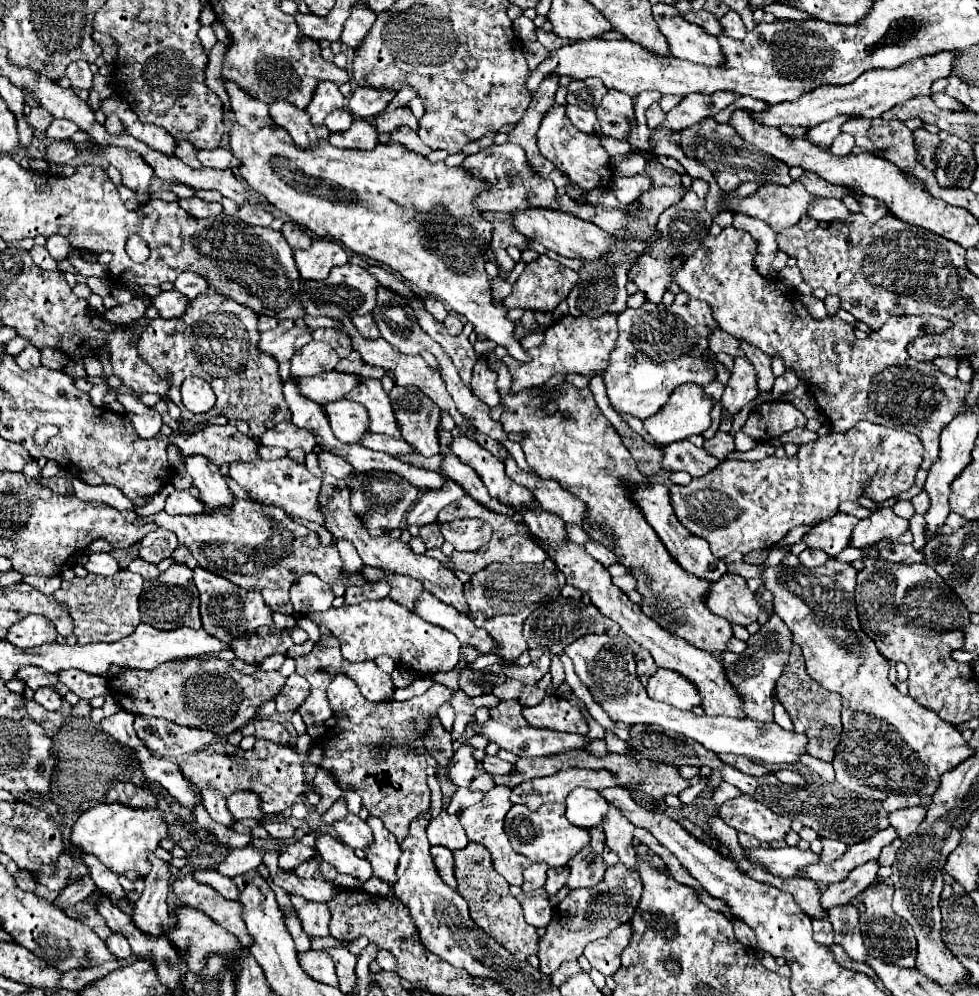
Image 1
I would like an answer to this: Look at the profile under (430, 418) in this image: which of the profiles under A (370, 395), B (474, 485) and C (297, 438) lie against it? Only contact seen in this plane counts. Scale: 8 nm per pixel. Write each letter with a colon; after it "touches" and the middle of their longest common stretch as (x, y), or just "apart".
A: touches (394, 416)
B: touches (436, 437)
C: apart

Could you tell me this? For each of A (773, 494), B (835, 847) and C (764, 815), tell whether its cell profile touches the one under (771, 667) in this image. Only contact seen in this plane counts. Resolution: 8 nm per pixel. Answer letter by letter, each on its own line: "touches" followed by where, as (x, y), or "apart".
A: apart
B: apart
C: apart

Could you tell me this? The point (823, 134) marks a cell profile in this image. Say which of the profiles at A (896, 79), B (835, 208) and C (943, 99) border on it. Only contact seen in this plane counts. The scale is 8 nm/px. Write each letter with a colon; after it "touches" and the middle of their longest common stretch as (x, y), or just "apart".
A: touches (829, 119)
B: apart
C: apart

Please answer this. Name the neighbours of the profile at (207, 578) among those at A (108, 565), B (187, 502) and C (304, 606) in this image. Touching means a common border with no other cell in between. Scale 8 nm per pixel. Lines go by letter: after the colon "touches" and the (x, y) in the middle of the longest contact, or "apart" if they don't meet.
A: apart
B: apart
C: apart

